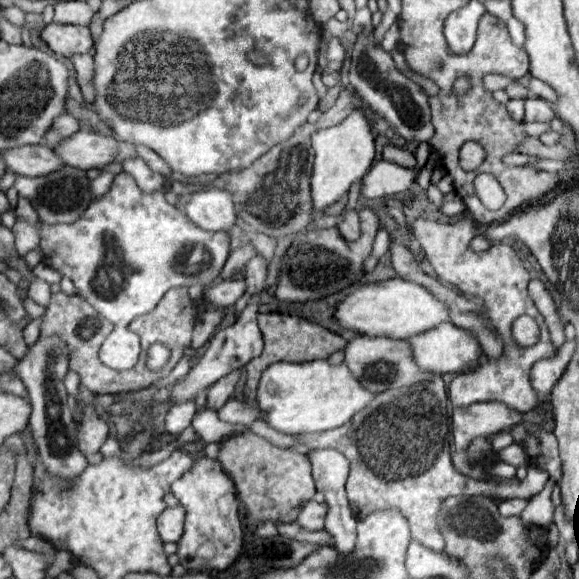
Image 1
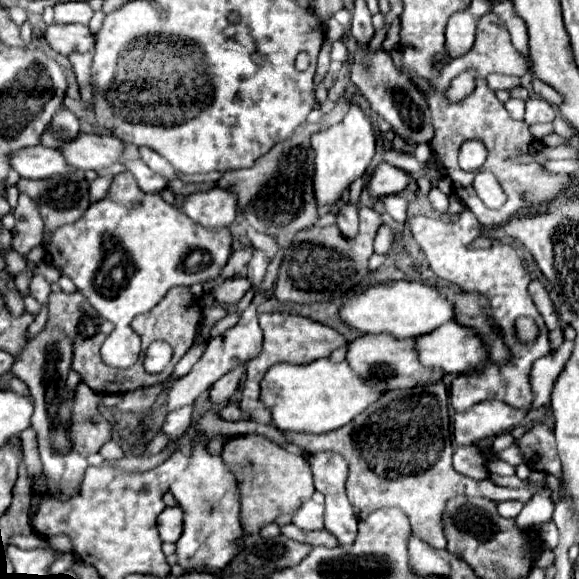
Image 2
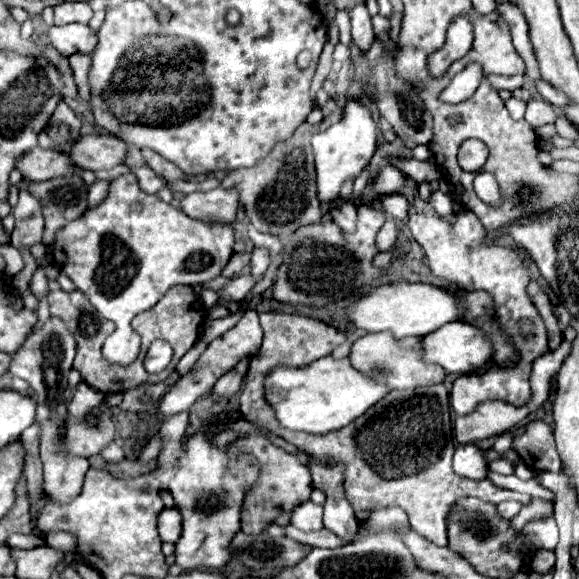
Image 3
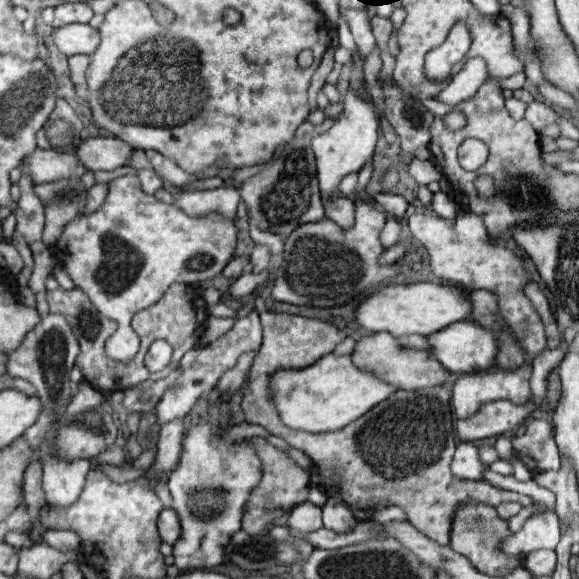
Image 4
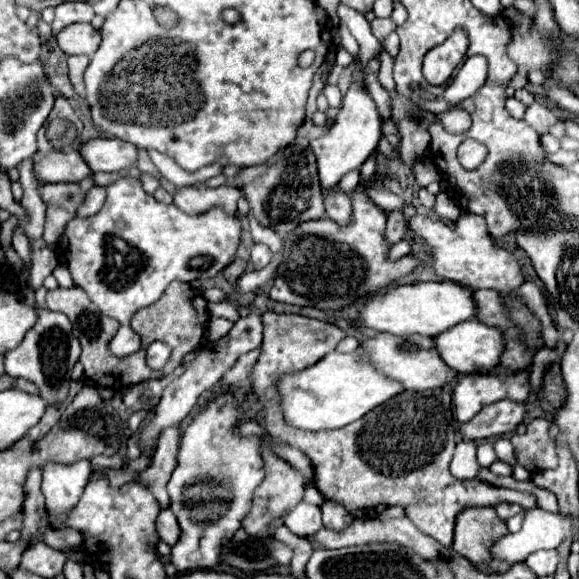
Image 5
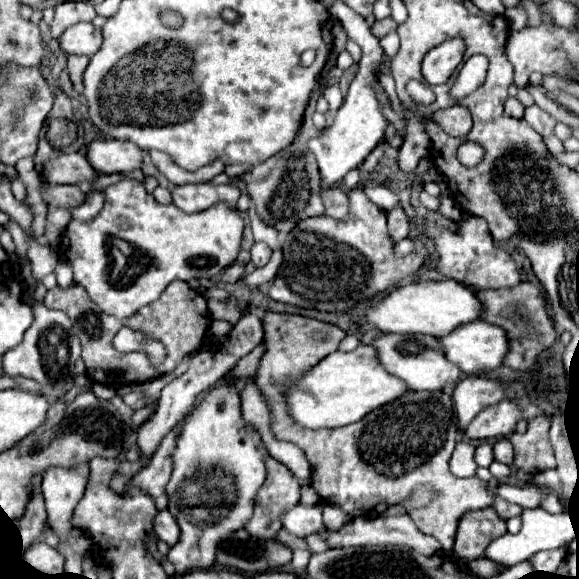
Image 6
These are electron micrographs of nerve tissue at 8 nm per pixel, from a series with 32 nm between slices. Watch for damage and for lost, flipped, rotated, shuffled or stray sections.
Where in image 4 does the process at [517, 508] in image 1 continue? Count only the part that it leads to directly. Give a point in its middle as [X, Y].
[507, 510]

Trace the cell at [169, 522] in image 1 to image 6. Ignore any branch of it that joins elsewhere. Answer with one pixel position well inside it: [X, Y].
[166, 527]

